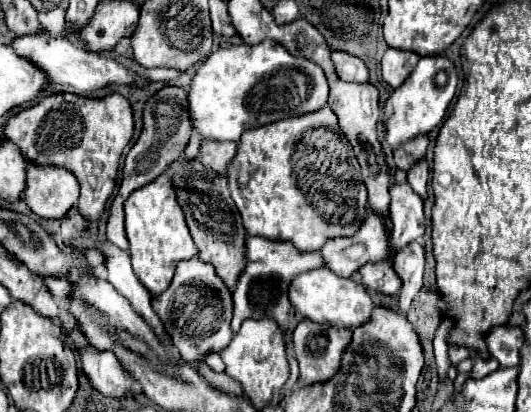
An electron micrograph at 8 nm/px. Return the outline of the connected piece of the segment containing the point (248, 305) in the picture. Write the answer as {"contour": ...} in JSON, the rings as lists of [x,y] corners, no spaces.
{"contour":[[[246,236],[246,268],[242,270],[236,288],[234,288],[234,318],[232,318],[232,330],[238,332],[242,322],[246,318],[272,318],[280,324],[284,338],[286,338],[286,354],[288,354],[288,362],[290,362],[290,378],[284,384],[284,396],[294,392],[296,380],[298,380],[298,362],[292,354],[292,344],[290,344],[290,336],[284,328],[284,324],[290,318],[292,306],[288,302],[288,286],[292,282],[292,278],[296,278],[298,274],[306,272],[306,270],[314,270],[324,266],[322,262],[322,254],[320,252],[300,252],[292,242],[278,242],[278,240],[268,240],[268,238],[260,238],[260,236]]]}

